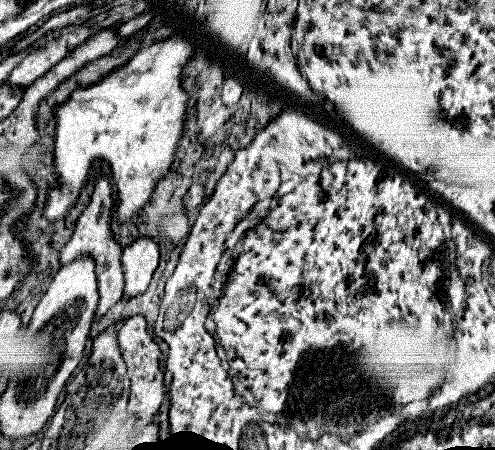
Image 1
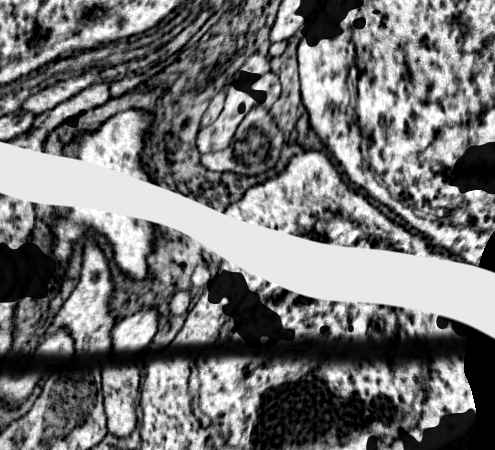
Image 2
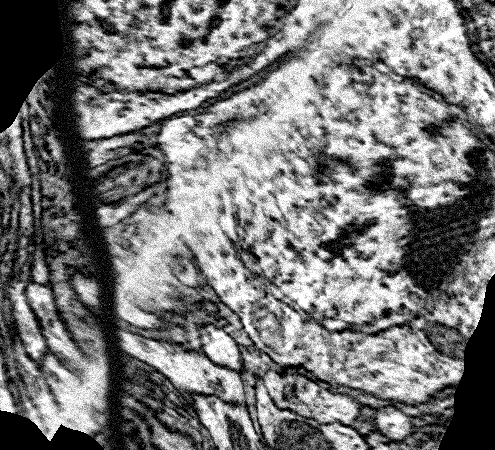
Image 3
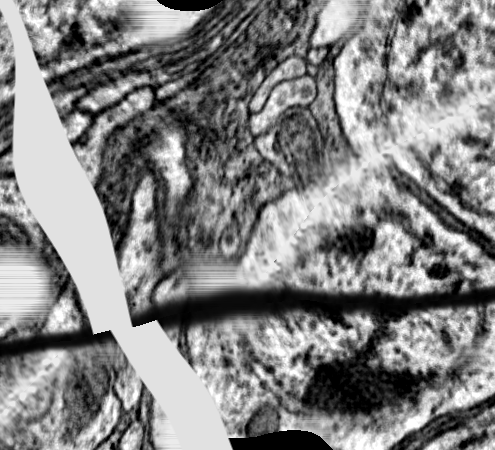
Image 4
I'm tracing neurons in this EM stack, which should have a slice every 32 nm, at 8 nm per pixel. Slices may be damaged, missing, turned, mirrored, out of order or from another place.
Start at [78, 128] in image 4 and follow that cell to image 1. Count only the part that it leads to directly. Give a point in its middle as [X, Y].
[2, 103]

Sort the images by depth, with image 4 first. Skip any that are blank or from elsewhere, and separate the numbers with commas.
4, 3, 2, 1

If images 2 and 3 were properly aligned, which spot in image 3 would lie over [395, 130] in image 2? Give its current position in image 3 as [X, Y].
[155, 59]

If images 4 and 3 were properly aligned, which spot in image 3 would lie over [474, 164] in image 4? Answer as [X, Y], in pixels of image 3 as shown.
[211, 45]

